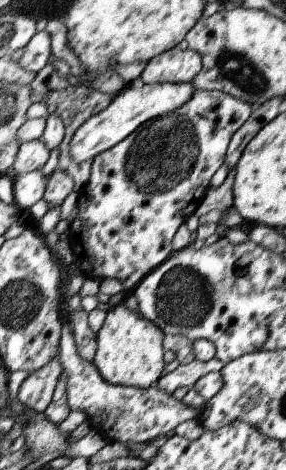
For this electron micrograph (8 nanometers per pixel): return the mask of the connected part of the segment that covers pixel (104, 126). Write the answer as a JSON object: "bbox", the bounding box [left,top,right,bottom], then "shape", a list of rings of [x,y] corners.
{"bbox":[69,83,195,164],"shape":[[[157,83],[144,84],[141,85],[141,88],[137,88],[135,85],[125,88],[113,96],[107,108],[91,116],[77,129],[69,144],[71,158],[79,164],[85,161],[93,162],[98,154],[125,140],[133,130],[144,122],[169,114],[175,108],[183,106],[195,92],[195,87],[191,86],[191,83]]]}

